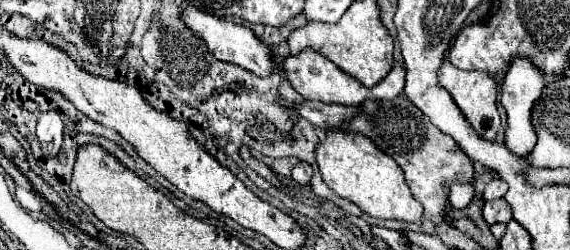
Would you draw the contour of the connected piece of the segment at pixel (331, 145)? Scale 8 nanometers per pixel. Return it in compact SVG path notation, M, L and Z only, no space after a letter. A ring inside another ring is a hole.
M327 132L327 138L317 146L317 166L325 180L325 184L341 198L357 204L361 212L383 218L383 220L403 220L421 224L423 206L411 196L403 180L401 168L379 148L365 140L359 134L341 134L341 132Z

